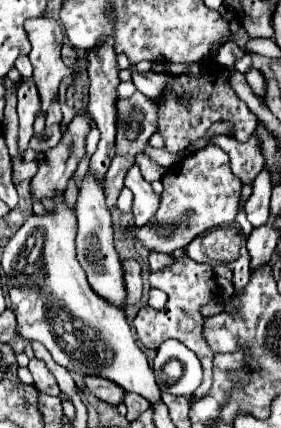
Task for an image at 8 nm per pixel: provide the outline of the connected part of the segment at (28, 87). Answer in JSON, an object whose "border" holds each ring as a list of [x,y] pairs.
{"border":[[[26,78],[18,88],[18,116],[20,116],[18,148],[20,148],[20,152],[24,152],[28,148],[28,142],[34,134],[32,124],[34,124],[34,118],[36,118],[38,110],[40,110],[38,90],[34,88],[34,80]]]}

